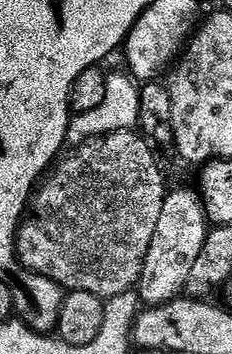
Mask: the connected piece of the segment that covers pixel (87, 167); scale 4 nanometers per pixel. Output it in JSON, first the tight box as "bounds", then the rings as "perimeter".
{"bounds":[17,129,167,299],"perimeter":[[[124,129],[123,131],[108,133],[102,137],[92,137],[89,141],[83,142],[83,144],[76,146],[69,152],[66,152],[52,166],[51,172],[40,182],[39,188],[32,194],[31,204],[28,206],[17,231],[17,260],[21,262],[21,266],[25,269],[30,269],[33,273],[51,279],[70,293],[85,291],[102,299],[123,295],[130,292],[140,282],[143,263],[147,259],[147,251],[151,247],[155,227],[159,227],[159,215],[163,215],[167,184],[165,185],[165,177],[161,174],[160,167],[157,166],[157,157],[153,154],[155,152],[154,146],[140,132]]]}

